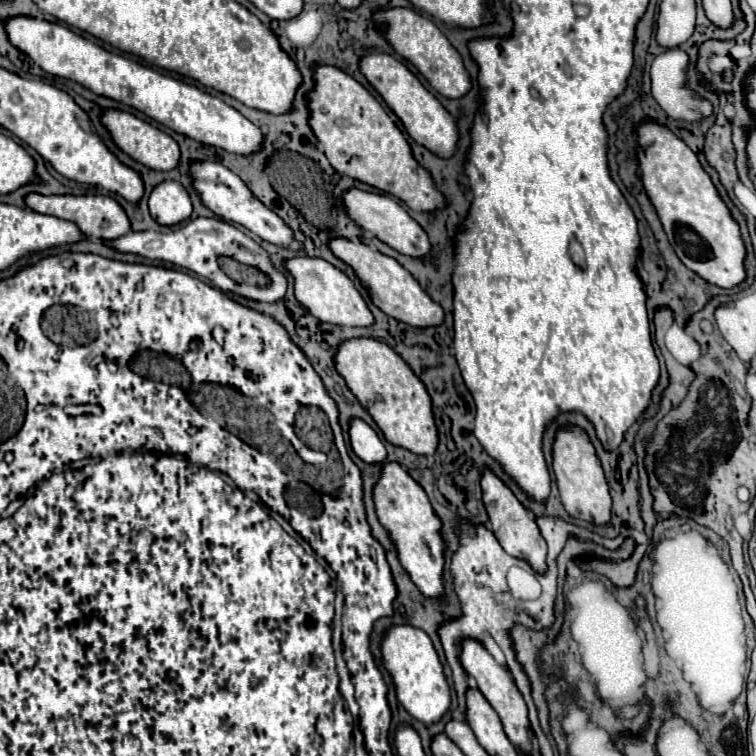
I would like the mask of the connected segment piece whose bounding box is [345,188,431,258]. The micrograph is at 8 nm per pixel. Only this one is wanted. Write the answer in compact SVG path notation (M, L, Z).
M351 188L345 194L345 208L347 214L351 216L351 220L357 222L357 226L361 226L363 230L371 232L373 236L377 236L381 242L389 244L391 248L395 248L397 252L411 256L411 258L423 258L429 254L431 244L429 244L429 236L425 234L425 230L405 212L405 208L393 200L391 196L385 194L371 194L371 192L363 192L357 188Z

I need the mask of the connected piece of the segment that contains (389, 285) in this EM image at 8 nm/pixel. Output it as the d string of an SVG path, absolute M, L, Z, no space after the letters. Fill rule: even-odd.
M335 238L335 240L331 240L329 246L337 258L347 262L357 272L361 284L369 290L373 304L377 308L381 308L385 314L389 314L409 326L415 326L415 328L429 328L429 326L443 324L443 320L445 320L443 308L417 284L417 280L397 260L371 250L369 246L365 246L359 240Z

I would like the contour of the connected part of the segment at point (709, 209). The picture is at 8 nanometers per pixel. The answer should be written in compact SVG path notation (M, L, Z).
M647 122L647 124L639 126L639 166L643 170L643 176L641 176L643 186L651 198L657 214L659 214L659 220L665 228L665 234L667 234L671 246L675 248L679 260L689 270L693 270L695 274L699 274L703 280L707 280L713 286L727 288L727 290L739 286L747 278L747 270L743 264L745 254L747 254L745 240L741 236L739 224L735 222L729 208L721 200L711 176L703 170L695 152L665 126L659 126L655 122Z

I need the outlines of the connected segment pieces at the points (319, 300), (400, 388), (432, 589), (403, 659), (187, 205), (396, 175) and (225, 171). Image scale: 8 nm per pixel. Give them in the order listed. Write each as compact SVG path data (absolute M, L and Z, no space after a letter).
M299 256L287 260L285 264L295 278L295 296L299 304L305 306L321 322L329 322L337 326L361 326L361 328L367 328L375 322L375 316L371 314L365 298L343 270L335 268L333 264L321 258L309 258L309 256Z
M353 338L339 346L335 364L351 392L377 422L387 442L423 456L437 450L437 424L433 420L431 396L425 384L421 384L409 364L405 364L391 346L373 338Z
M387 462L383 464L381 478L375 484L373 500L375 500L379 522L389 530L391 540L395 542L399 552L399 562L409 572L415 586L421 590L425 598L445 600L443 568L445 568L447 546L441 534L443 522L435 514L425 490L397 462Z
M409 624L393 626L383 638L381 652L383 652L383 664L395 682L397 698L403 704L403 708L413 718L425 724L439 722L451 706L451 688L431 638L423 630L413 628Z
M165 180L153 188L149 196L149 210L161 226L173 226L191 216L193 204L183 184L175 180Z
M317 66L315 80L317 86L309 94L309 124L331 166L339 174L351 176L399 198L411 210L443 210L445 196L439 192L431 174L413 158L409 142L381 102L355 78L335 66Z
M195 162L191 164L191 174L193 174L193 186L201 196L201 202L213 210L219 218L235 222L245 226L247 230L251 230L253 234L257 234L259 238L283 246L287 250L303 250L303 242L299 242L293 234L293 230L285 224L285 220L281 216L277 216L273 210L269 210L259 198L255 198L253 202L253 192L245 186L245 182L233 174L229 168L221 166L219 162Z

